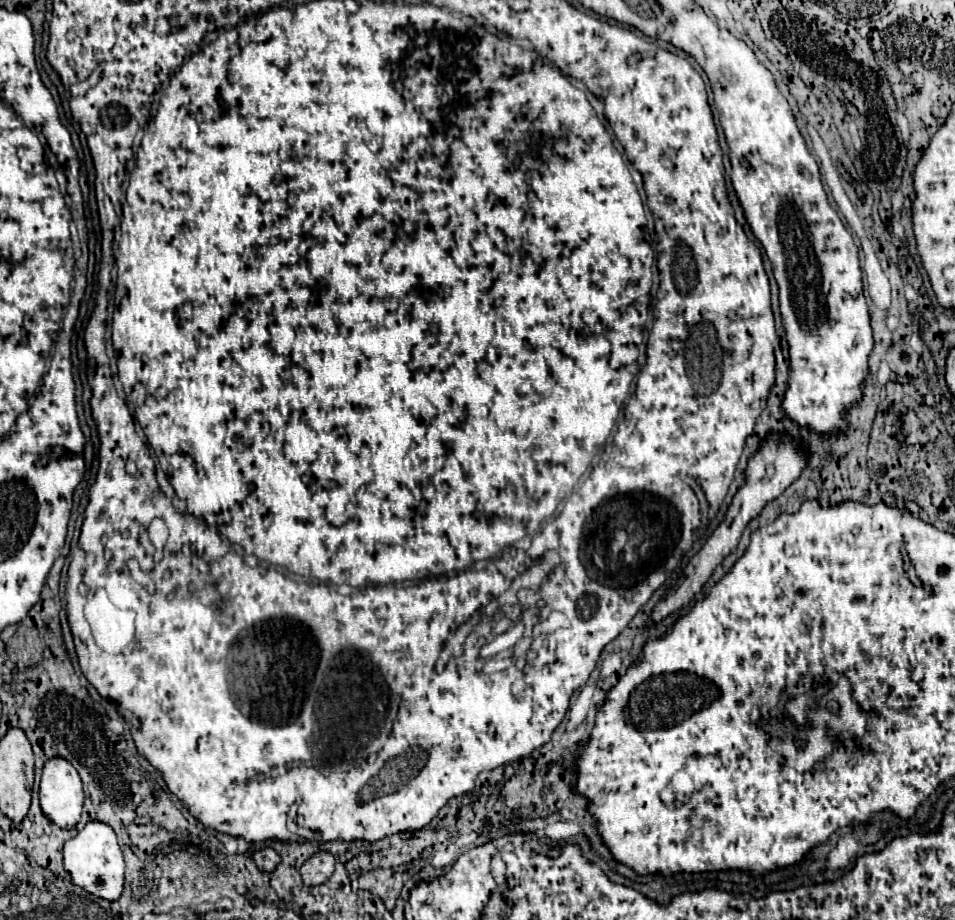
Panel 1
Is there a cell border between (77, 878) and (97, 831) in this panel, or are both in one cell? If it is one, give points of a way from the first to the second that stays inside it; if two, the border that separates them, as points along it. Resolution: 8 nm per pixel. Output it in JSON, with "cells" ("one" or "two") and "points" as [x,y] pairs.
{"cells":"one","points":[[86,853]]}

